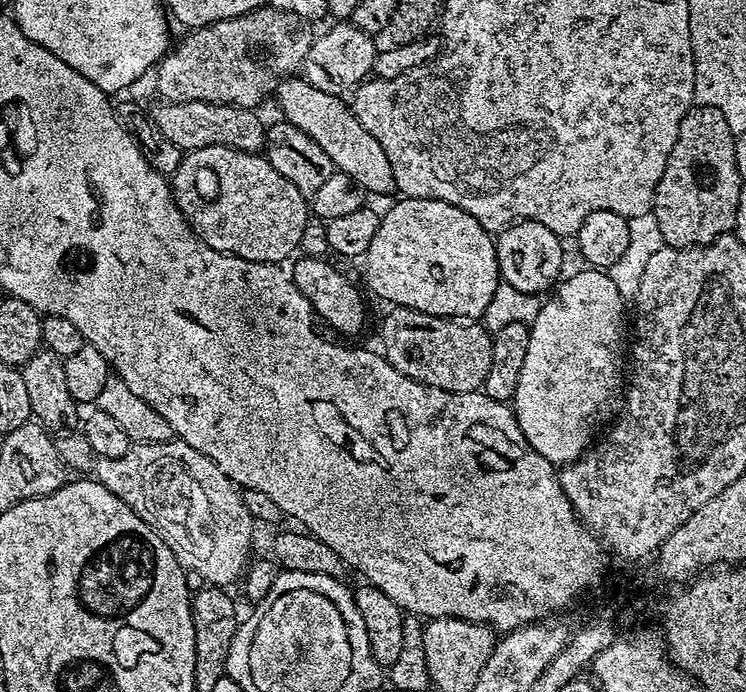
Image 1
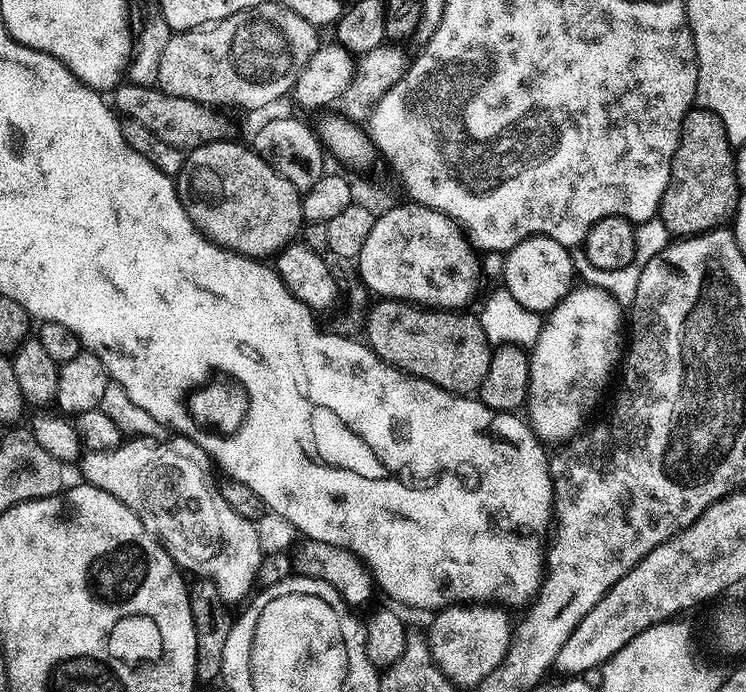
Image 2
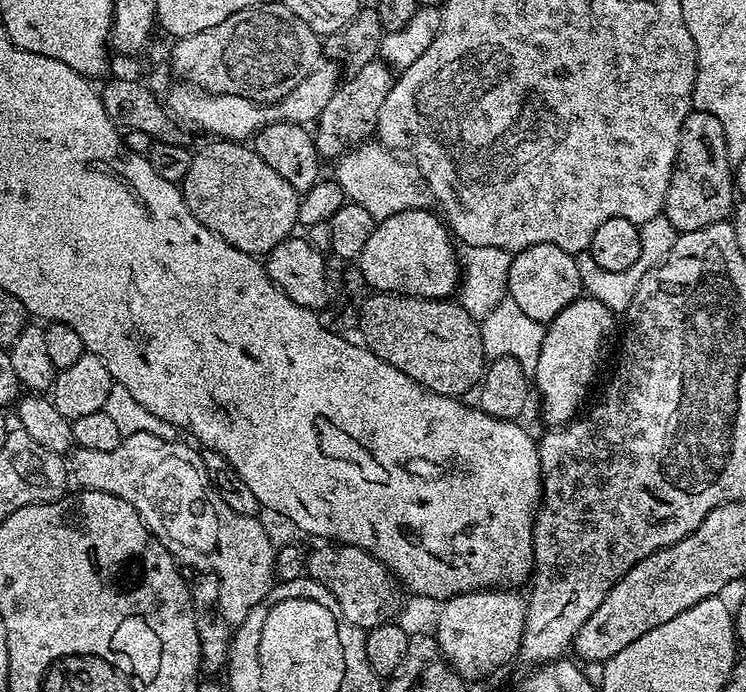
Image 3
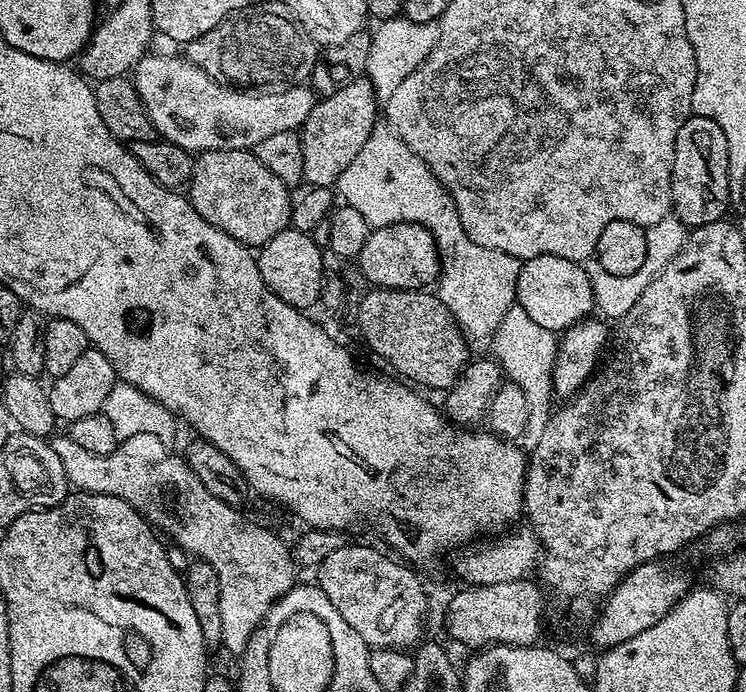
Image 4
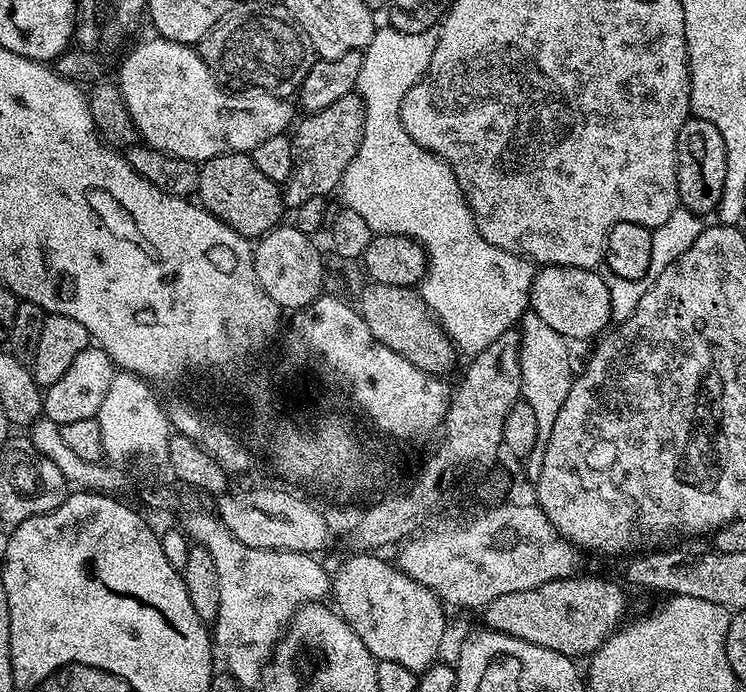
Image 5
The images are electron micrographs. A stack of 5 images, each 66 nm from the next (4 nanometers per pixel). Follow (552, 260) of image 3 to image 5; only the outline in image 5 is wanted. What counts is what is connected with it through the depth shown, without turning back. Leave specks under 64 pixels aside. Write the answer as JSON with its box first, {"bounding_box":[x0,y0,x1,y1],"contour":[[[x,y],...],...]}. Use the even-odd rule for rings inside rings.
{"bounding_box":[528,264,613,342],"contour":[[[553,264],[541,267],[528,295],[531,311],[536,313],[539,320],[546,322],[550,330],[554,330],[569,342],[588,339],[591,341],[599,337],[613,323],[613,319],[610,292],[604,276],[598,273],[596,270]]]}

